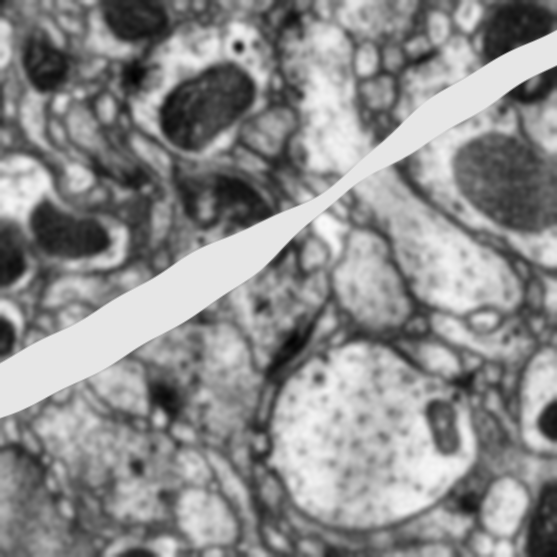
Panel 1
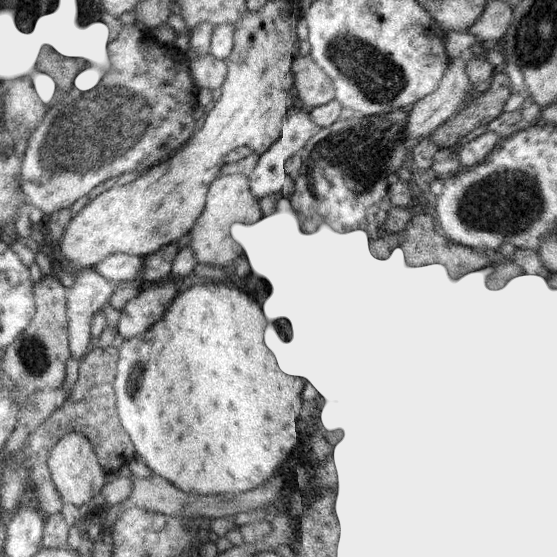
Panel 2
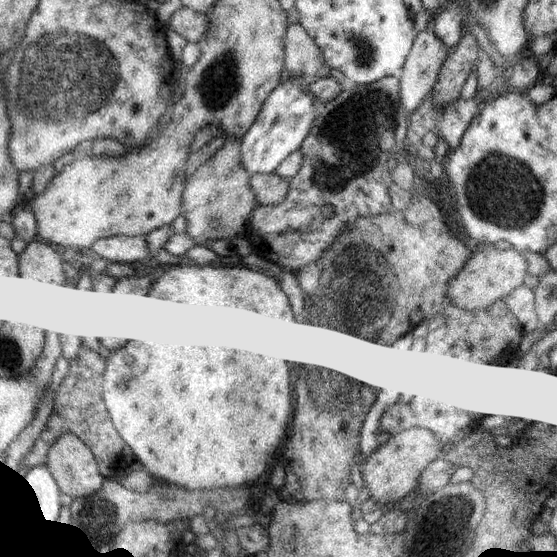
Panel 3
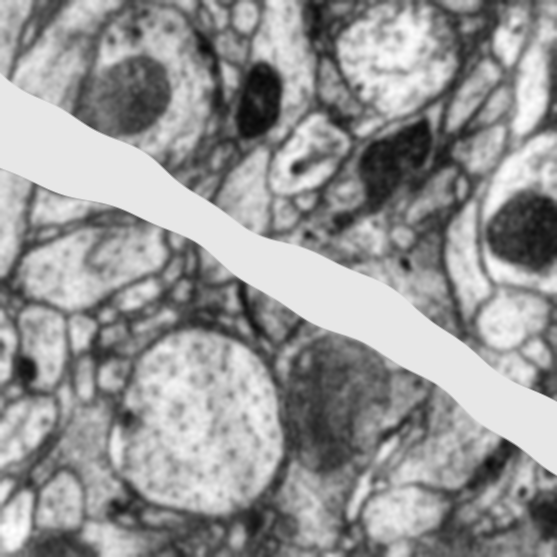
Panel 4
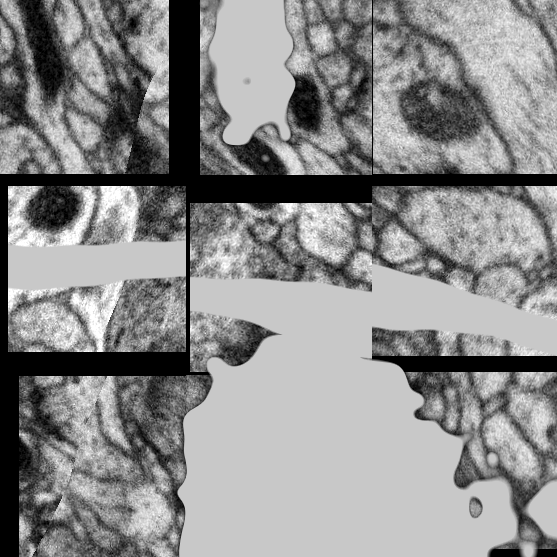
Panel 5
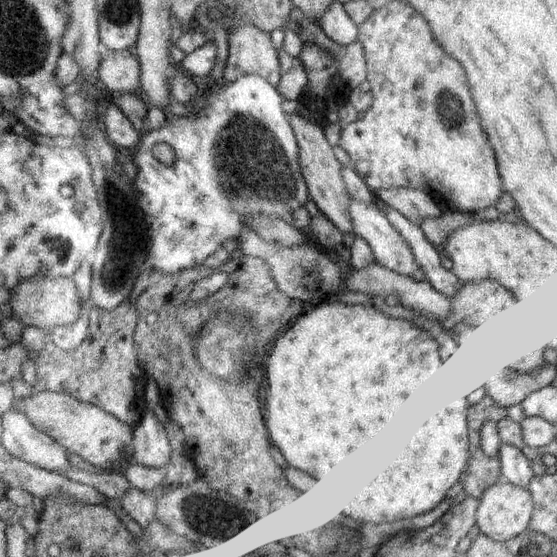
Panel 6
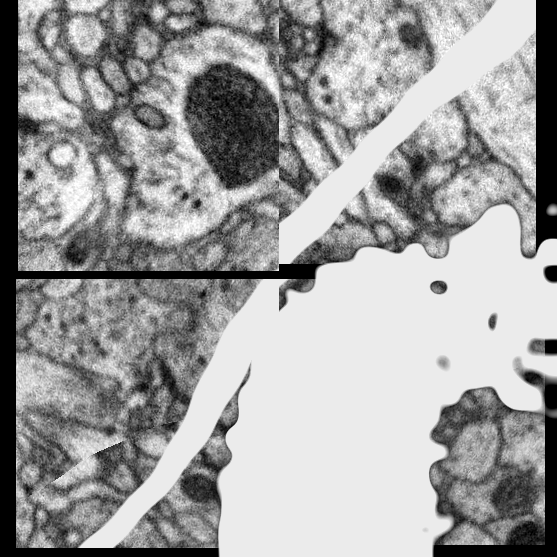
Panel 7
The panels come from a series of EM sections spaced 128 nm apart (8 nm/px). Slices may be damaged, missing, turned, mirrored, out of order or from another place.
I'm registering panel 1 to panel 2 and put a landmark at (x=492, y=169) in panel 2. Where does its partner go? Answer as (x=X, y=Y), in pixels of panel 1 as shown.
(x=69, y=192)

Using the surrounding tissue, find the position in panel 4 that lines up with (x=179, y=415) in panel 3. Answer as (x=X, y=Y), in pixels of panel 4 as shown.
(x=178, y=449)

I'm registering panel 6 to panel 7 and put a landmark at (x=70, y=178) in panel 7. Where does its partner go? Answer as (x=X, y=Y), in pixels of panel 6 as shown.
(x=73, y=206)

